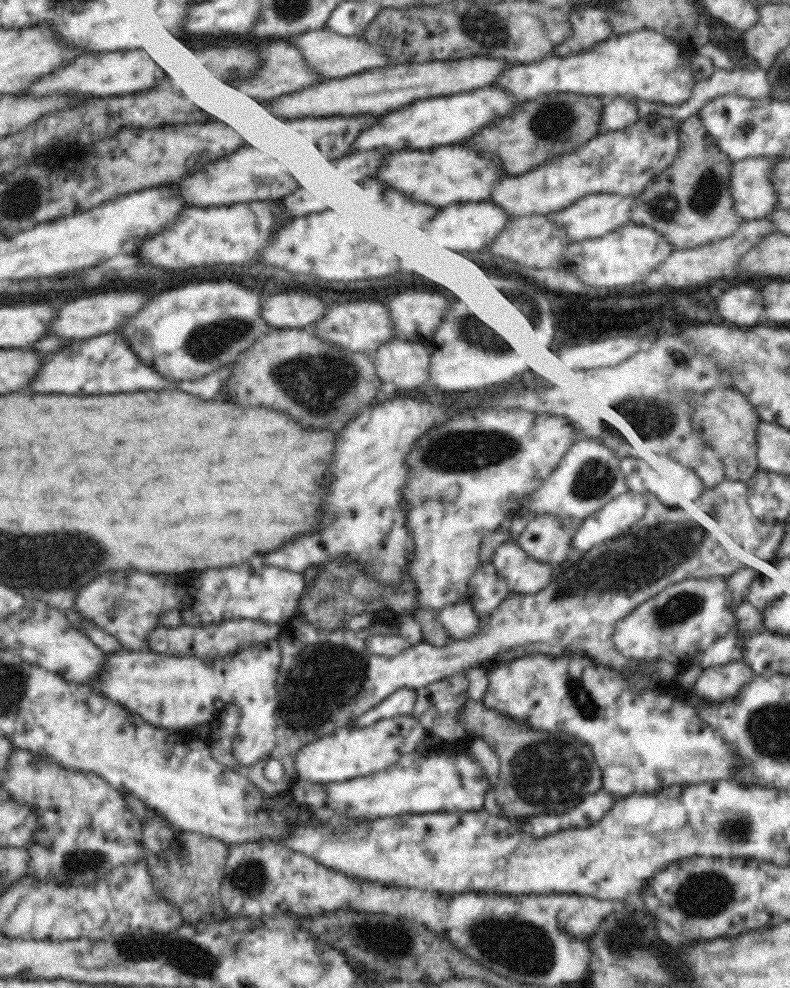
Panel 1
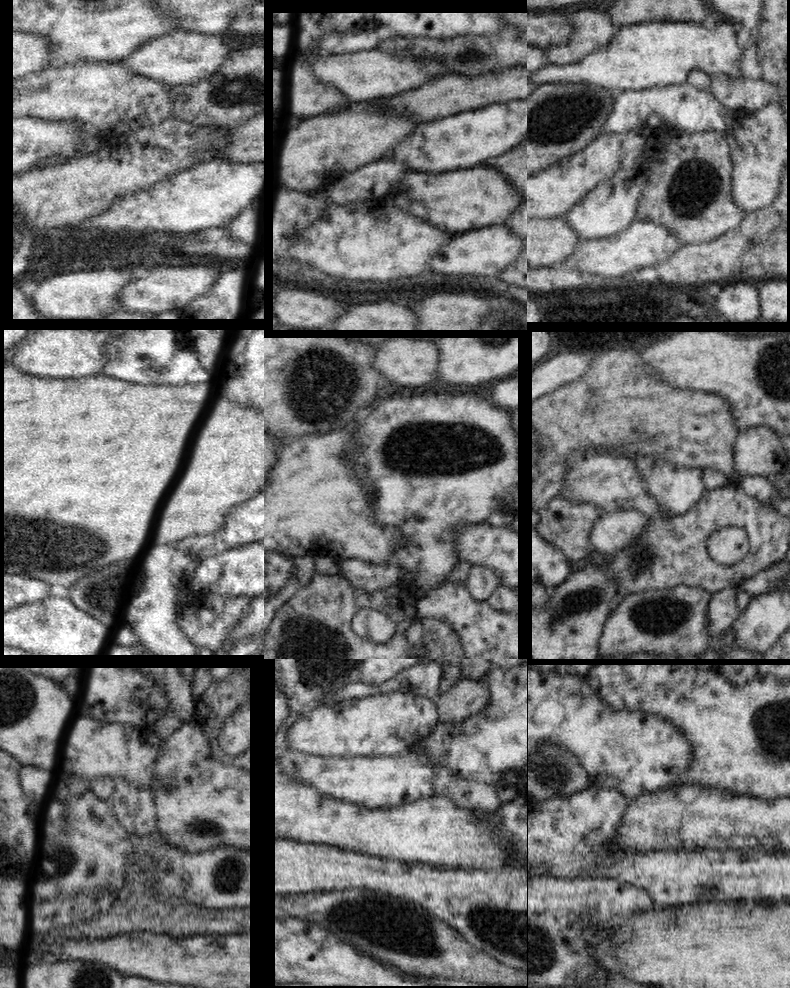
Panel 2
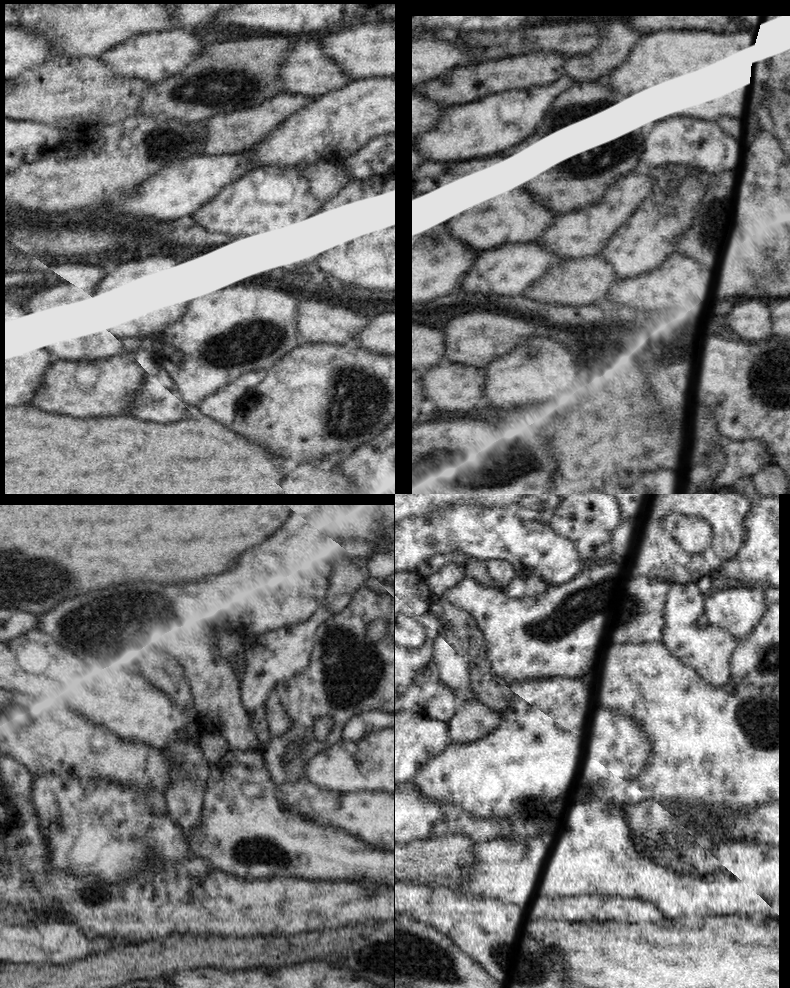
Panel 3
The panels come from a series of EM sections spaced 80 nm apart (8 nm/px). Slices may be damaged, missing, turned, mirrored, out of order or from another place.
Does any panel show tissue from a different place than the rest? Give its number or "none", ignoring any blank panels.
none

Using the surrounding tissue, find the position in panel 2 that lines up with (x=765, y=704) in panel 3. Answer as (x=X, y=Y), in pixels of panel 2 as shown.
(x=784, y=710)

